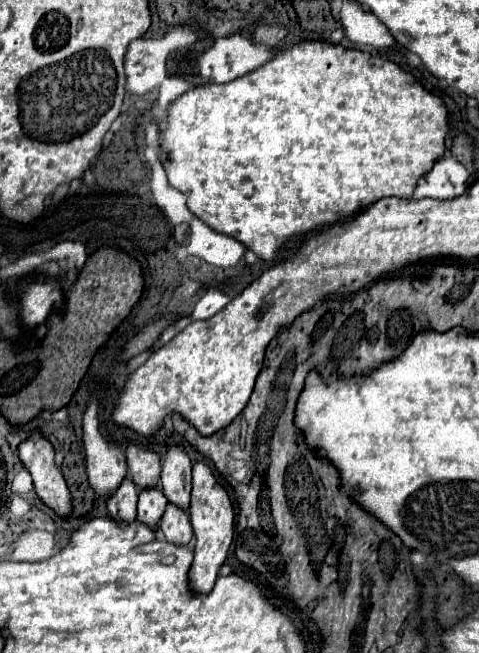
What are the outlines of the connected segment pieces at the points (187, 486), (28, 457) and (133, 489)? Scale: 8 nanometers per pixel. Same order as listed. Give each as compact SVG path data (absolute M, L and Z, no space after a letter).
M181 447L169 449L163 471L161 471L161 491L169 499L169 503L179 505L181 509L189 509L191 501L191 467L193 463L185 455Z
M35 431L19 445L17 453L33 477L39 499L59 517L69 517L73 511L71 491L67 489L67 483L55 465L53 445L39 431Z
M125 479L121 483L119 491L115 491L115 495L111 495L107 499L109 517L113 521L121 521L121 523L135 521L135 517L137 517L137 497L139 497L139 487L131 479Z

